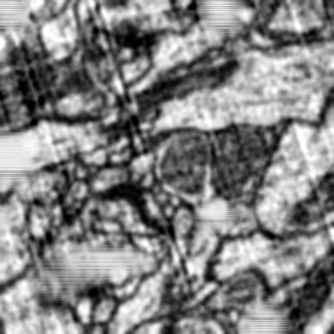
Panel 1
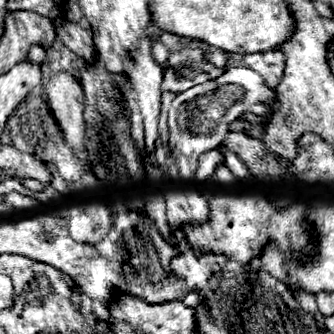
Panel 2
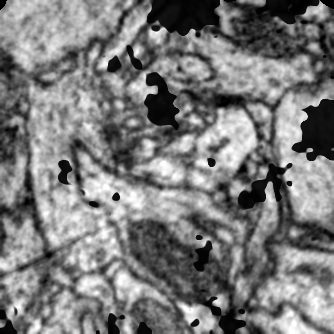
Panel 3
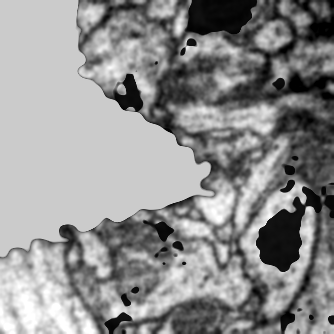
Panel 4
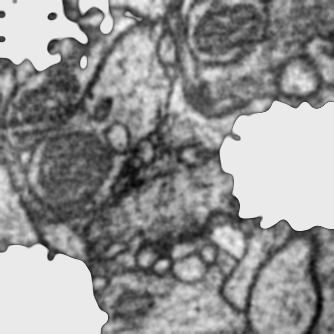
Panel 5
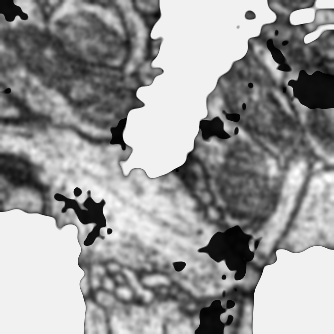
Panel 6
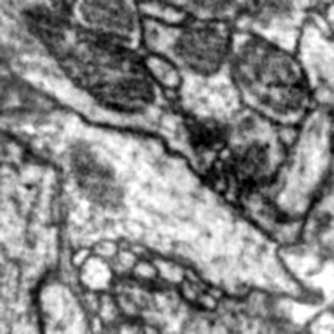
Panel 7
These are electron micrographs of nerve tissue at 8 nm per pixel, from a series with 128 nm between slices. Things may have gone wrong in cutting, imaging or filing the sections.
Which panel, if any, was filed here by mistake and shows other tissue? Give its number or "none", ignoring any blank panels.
none

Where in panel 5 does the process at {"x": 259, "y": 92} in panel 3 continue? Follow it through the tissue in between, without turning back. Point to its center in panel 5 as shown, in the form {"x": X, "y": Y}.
{"x": 139, "y": 311}

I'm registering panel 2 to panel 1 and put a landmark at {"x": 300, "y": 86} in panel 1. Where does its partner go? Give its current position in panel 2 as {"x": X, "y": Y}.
{"x": 112, "y": 17}

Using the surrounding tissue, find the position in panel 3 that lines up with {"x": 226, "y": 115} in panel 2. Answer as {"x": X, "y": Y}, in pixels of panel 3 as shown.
{"x": 207, "y": 133}

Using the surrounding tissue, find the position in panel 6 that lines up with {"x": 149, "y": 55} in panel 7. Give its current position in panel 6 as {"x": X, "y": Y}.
{"x": 142, "y": 69}

